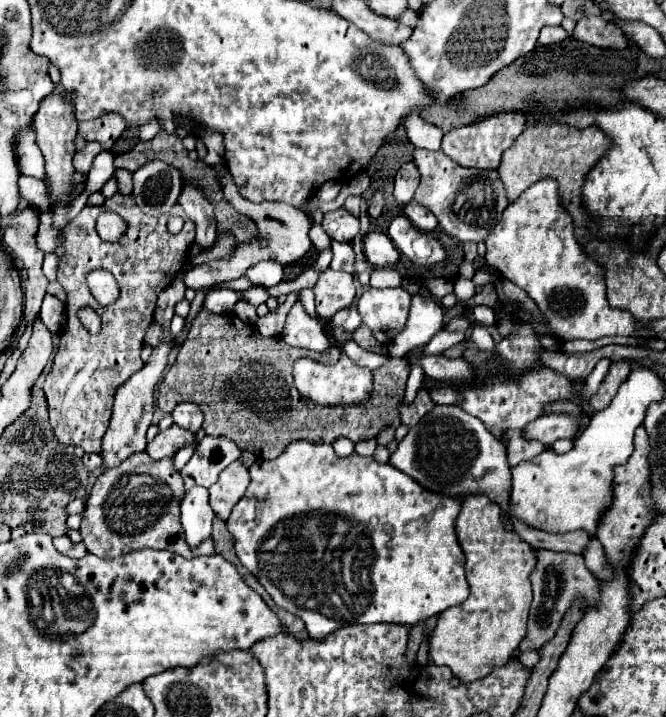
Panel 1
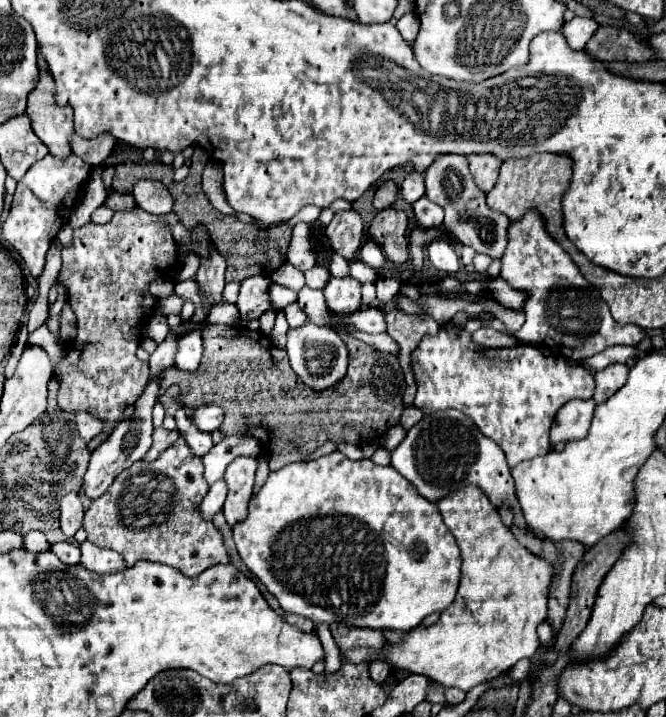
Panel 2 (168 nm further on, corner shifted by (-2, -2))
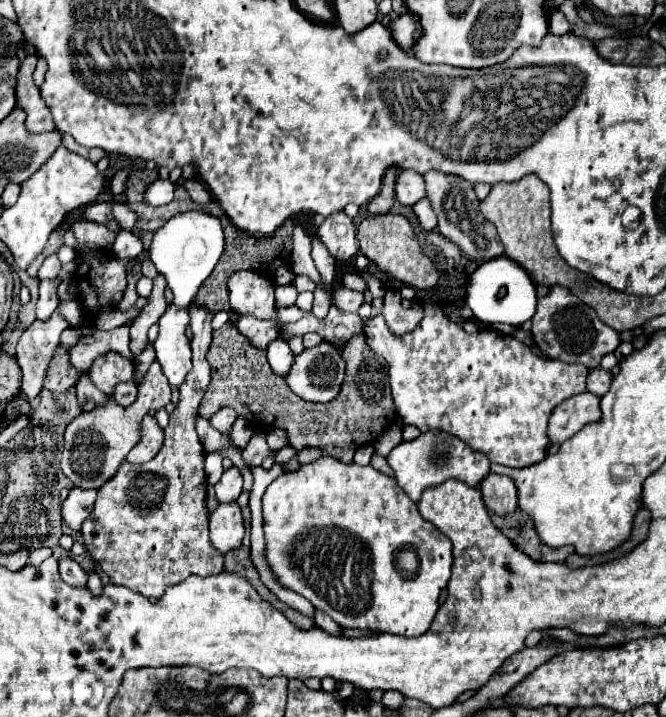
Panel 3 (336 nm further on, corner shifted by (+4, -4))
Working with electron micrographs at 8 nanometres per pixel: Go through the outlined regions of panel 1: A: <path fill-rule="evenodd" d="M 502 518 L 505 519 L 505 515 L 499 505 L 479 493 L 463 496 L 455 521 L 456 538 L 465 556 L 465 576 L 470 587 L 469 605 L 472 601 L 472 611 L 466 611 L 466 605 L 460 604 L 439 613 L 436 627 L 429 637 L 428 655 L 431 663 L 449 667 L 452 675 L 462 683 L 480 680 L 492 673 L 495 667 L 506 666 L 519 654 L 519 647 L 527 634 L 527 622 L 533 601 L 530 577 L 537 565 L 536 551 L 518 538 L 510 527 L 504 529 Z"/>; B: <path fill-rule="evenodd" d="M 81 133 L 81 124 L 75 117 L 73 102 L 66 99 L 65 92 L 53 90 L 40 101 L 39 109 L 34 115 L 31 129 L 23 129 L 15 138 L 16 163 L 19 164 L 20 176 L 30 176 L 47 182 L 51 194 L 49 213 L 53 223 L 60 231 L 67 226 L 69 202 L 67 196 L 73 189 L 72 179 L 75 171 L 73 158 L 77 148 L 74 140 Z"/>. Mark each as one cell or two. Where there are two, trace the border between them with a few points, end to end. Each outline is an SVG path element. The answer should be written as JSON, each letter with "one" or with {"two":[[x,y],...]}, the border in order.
{"A":"one","B":{"two":[[32,127],[35,143],[41,150],[44,160],[45,179]]}}

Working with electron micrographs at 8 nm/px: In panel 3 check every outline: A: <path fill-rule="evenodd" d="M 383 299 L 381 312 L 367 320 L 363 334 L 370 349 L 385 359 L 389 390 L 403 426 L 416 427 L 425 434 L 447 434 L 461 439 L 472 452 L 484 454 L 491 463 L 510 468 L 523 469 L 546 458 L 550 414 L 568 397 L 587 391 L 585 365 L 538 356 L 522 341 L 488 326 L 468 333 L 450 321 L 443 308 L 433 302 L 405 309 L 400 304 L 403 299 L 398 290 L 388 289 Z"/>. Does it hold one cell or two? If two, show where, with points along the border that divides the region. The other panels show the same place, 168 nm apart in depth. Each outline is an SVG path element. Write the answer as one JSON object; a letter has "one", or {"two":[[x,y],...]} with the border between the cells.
{"A":{"two":[[425,306],[423,317],[417,325],[401,334],[395,334],[380,313]]}}

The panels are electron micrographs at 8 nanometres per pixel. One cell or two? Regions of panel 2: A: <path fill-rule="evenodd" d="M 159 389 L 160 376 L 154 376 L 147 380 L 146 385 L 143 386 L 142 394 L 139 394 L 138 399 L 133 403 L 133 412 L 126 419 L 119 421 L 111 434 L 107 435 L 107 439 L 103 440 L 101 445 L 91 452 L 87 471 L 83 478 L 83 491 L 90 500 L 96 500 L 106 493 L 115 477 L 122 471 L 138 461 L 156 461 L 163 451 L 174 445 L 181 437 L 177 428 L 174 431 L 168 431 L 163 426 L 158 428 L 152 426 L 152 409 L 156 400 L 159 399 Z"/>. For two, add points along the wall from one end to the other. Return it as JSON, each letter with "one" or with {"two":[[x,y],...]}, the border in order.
{"A":{"two":[[154,427],[152,429],[151,444],[142,460]]}}

